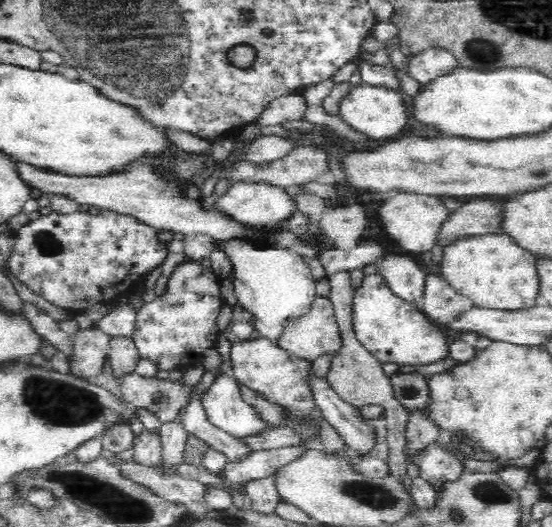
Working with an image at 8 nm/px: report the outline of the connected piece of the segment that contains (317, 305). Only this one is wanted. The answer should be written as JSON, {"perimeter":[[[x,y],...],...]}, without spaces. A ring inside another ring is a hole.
{"perimeter":[[[316,295],[311,308],[291,319],[282,330],[277,346],[294,357],[313,361],[324,353],[332,355],[337,352],[341,337],[333,303],[327,297]]]}

